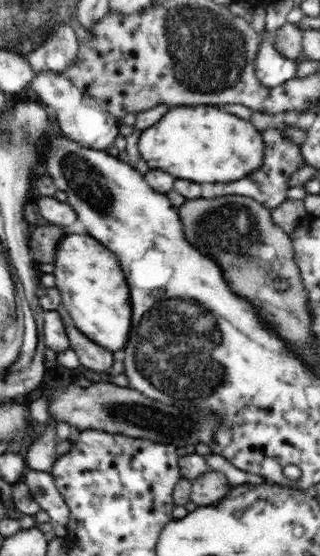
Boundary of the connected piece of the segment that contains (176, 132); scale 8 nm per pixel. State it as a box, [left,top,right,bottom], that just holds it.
[139,105,264,184]

